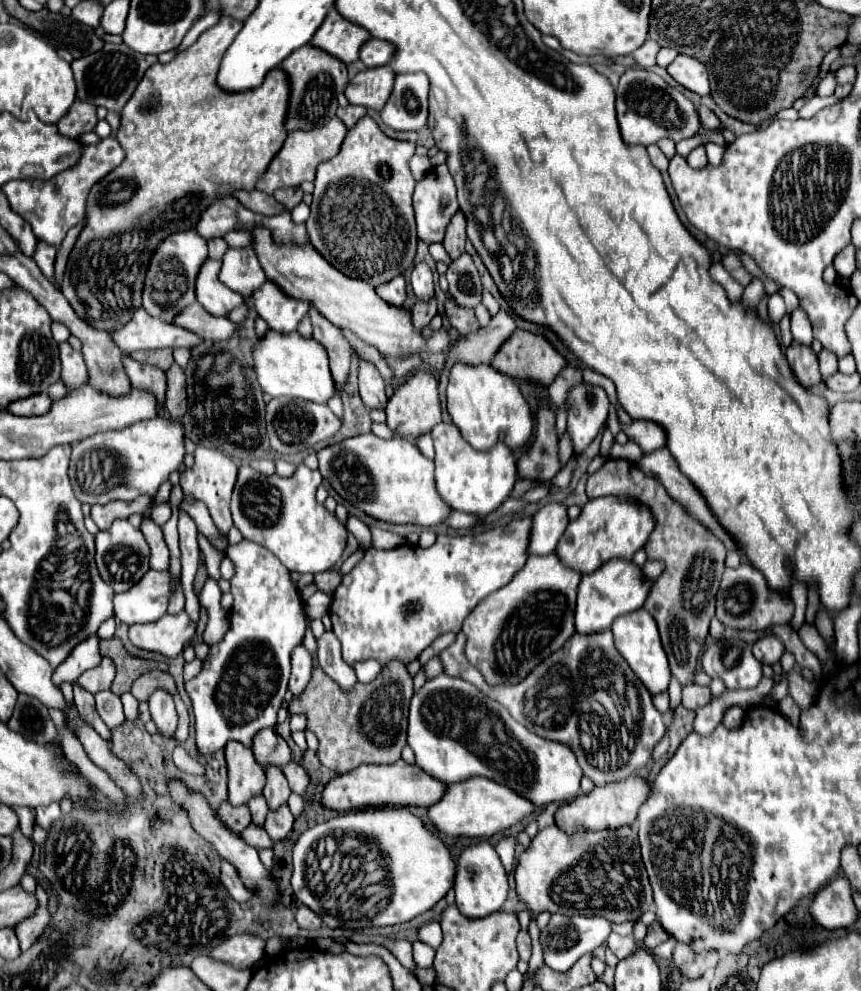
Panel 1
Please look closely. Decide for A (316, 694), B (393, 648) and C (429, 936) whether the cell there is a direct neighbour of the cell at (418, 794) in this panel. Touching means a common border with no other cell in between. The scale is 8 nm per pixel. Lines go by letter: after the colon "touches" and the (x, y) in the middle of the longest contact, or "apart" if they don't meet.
A: touches (368, 763)
B: apart
C: apart

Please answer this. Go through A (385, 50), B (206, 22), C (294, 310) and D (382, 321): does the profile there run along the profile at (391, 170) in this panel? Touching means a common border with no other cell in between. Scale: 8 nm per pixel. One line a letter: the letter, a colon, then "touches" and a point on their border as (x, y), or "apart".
A: apart
B: apart
C: apart
D: touches (339, 269)

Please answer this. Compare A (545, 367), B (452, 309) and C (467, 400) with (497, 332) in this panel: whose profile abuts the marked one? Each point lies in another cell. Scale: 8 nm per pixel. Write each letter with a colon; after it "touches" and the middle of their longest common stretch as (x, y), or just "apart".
A: touches (502, 345)
B: touches (472, 333)
C: touches (470, 362)

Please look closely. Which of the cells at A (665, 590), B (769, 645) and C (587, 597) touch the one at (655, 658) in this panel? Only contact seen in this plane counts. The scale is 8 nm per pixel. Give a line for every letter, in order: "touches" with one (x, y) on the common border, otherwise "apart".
A: touches (659, 638)
B: apart
C: touches (624, 614)

